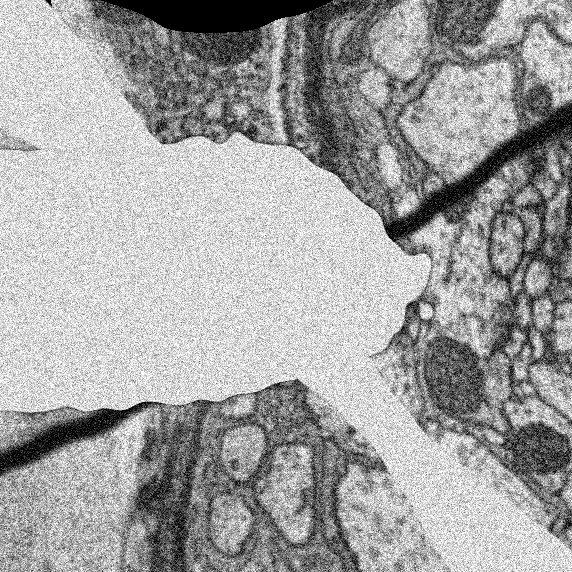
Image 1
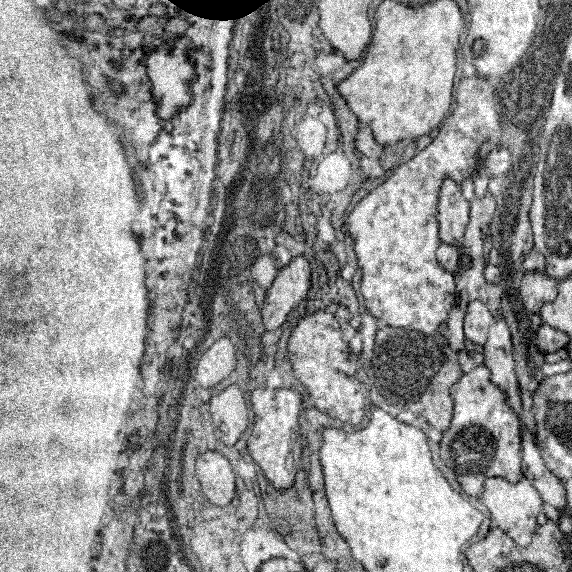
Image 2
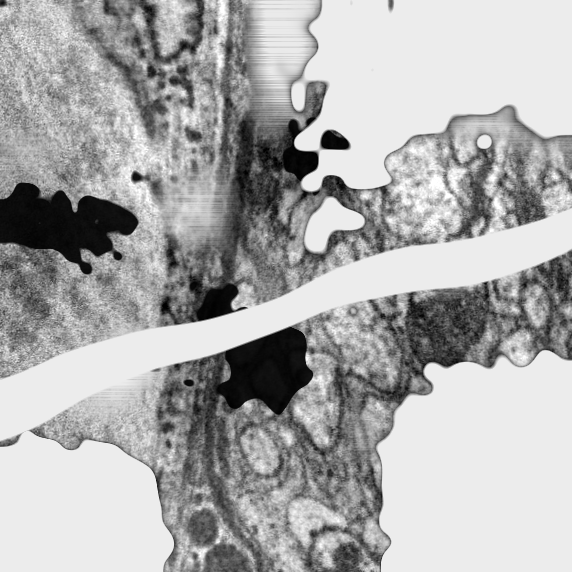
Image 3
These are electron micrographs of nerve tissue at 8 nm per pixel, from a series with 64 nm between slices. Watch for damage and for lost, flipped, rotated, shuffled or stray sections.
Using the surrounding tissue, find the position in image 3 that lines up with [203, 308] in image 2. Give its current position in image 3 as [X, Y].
[224, 252]

